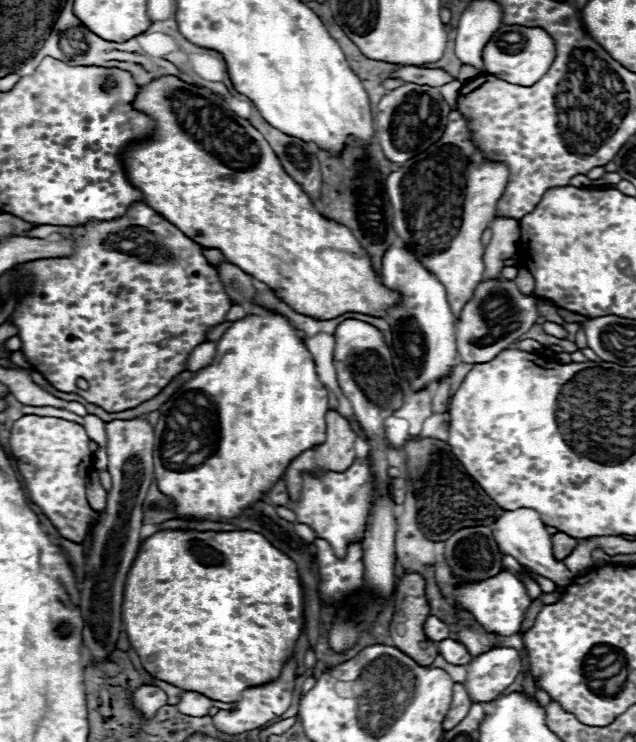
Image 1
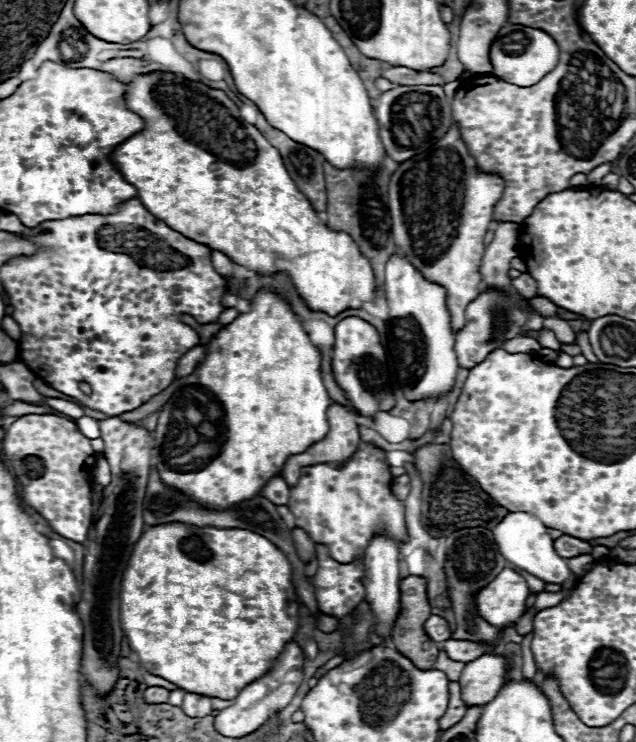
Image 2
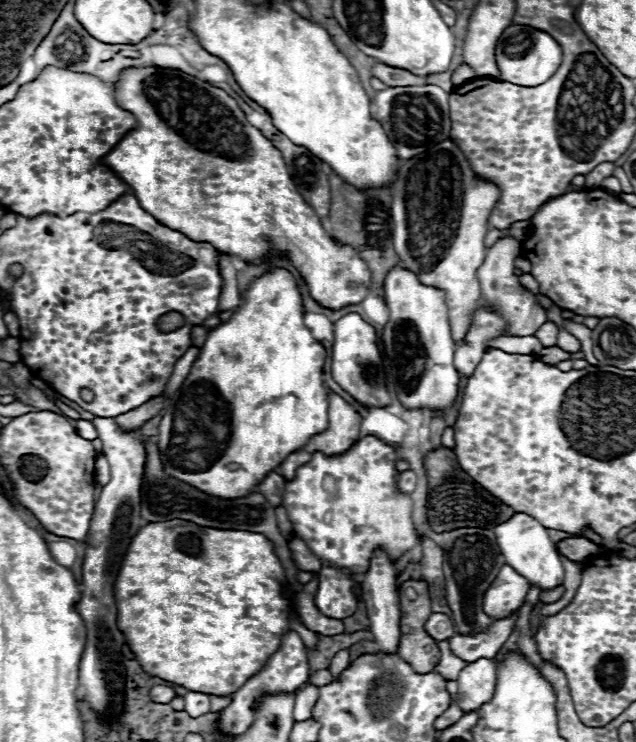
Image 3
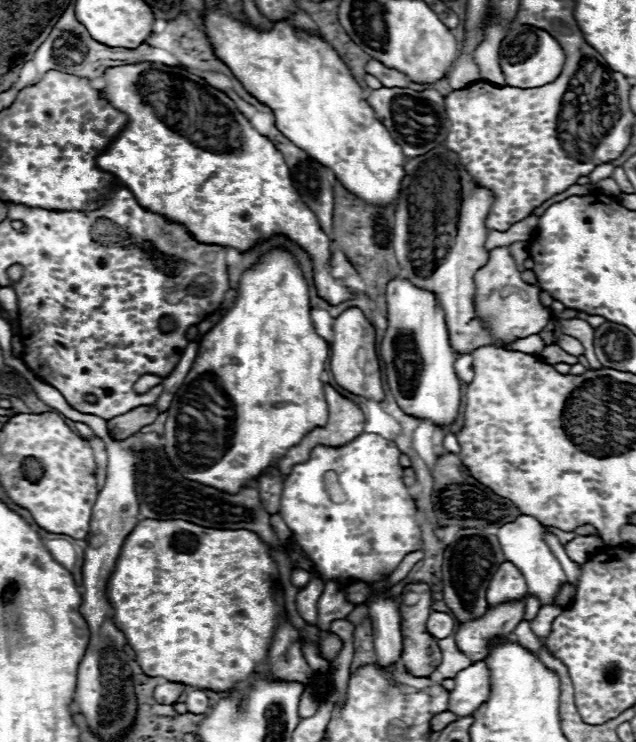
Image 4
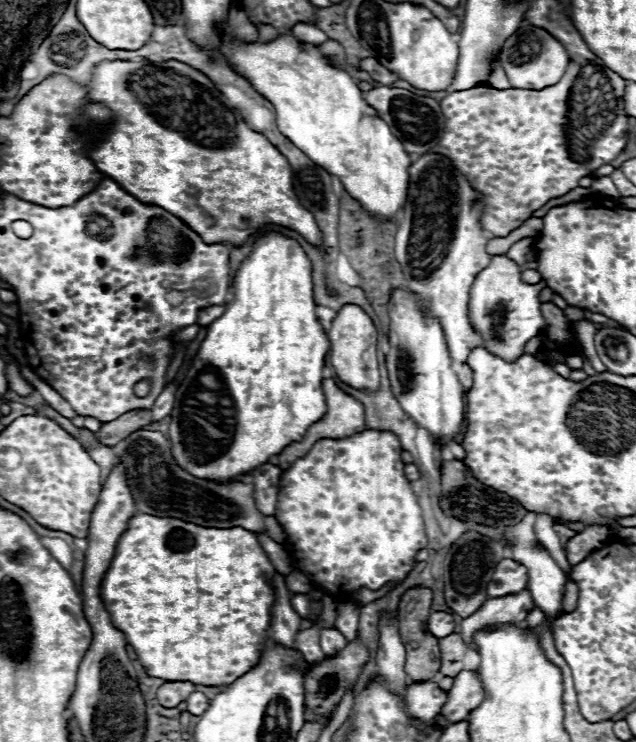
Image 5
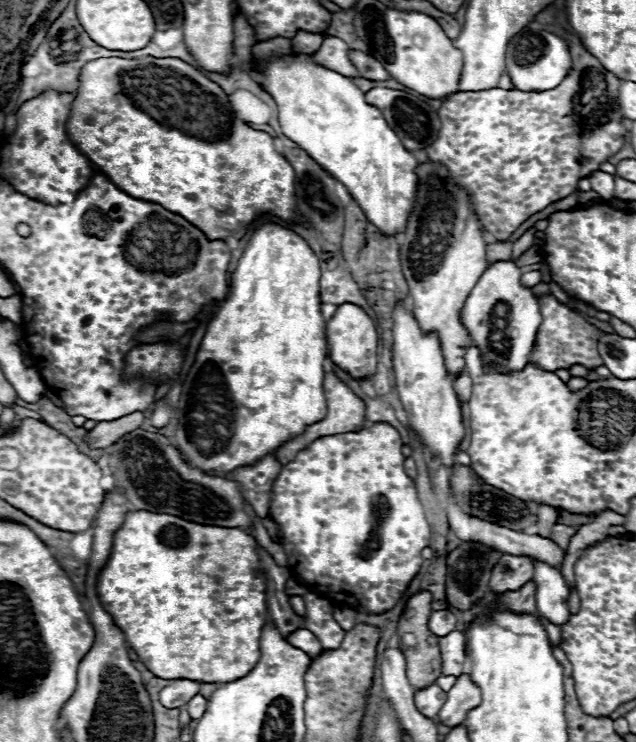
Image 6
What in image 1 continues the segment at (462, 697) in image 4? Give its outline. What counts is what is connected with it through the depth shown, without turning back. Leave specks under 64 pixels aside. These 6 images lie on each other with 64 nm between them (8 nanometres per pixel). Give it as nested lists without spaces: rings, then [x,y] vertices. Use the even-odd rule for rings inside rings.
[[[494,648],[468,664],[462,684],[472,702],[490,702],[514,682],[520,670],[522,660],[514,648]]]

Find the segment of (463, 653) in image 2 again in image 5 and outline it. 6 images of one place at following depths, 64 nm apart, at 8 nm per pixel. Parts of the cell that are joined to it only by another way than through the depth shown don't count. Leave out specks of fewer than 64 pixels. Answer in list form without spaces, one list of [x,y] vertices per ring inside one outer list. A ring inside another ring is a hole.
[[[528,588],[518,594],[508,594],[502,598],[490,598],[484,606],[460,622],[460,636],[466,644],[474,646],[472,634],[482,628],[500,626],[500,622],[522,622],[534,608],[534,600]]]

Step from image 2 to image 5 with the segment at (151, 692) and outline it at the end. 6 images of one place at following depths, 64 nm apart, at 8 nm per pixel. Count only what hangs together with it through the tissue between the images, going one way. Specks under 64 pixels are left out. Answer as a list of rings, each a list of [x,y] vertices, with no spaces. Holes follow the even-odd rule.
[[[166,682],[164,686],[158,688],[156,698],[162,706],[166,708],[176,708],[180,702],[184,702],[192,692],[196,690],[196,686],[192,682]]]

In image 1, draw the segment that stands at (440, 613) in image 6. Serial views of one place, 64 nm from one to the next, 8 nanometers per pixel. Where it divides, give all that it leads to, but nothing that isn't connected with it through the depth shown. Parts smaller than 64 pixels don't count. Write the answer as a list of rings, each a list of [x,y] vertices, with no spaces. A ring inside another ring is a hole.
[[[430,616],[430,618],[424,622],[424,634],[426,634],[430,640],[434,640],[434,642],[442,642],[442,640],[446,640],[446,638],[450,636],[448,626],[446,626],[440,618],[436,618],[436,616]]]

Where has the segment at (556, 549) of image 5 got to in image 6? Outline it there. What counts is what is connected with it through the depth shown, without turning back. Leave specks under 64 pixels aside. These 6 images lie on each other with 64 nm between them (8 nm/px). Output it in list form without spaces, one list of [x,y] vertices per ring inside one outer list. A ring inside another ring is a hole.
[[[539,505],[538,514],[540,514],[540,522],[538,522],[538,528],[536,528],[536,532],[540,534],[540,536],[550,536],[550,528],[556,524],[556,520],[558,520],[558,512],[552,508],[552,506],[548,505]]]

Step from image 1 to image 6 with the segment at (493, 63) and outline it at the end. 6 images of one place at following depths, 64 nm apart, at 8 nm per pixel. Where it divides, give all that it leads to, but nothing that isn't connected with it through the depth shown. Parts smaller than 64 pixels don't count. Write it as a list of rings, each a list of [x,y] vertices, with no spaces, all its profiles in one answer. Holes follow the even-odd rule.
[[[530,24],[510,40],[506,66],[508,66],[508,76],[512,78],[518,90],[544,92],[544,90],[556,88],[566,78],[566,74],[572,68],[572,56],[570,56],[568,44],[560,36],[548,30],[542,30],[538,24]]]

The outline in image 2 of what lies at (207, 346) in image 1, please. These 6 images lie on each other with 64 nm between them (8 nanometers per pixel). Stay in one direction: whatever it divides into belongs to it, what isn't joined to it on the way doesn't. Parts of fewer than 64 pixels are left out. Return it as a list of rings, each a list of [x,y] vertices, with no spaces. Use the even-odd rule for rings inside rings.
[[[194,346],[192,350],[188,350],[180,360],[178,360],[178,366],[176,366],[176,380],[178,378],[186,378],[198,362],[204,360],[204,350],[206,346]]]

